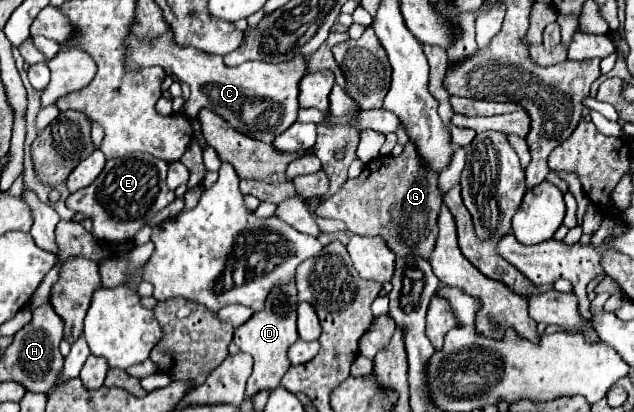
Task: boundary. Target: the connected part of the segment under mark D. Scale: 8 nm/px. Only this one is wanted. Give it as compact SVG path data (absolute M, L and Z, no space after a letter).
M291 279L285 285L273 287L273 291L265 299L265 307L255 313L247 323L235 329L233 343L243 351L249 353L255 359L253 373L247 381L247 393L255 395L261 389L275 389L285 375L285 371L291 367L287 359L287 349L299 339L297 335L297 287L295 279Z

